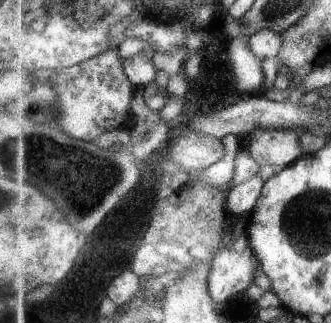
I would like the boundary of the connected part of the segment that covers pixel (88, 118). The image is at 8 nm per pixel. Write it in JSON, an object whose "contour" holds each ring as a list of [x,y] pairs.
{"contour":[[[117,49],[101,53],[75,66],[57,69],[47,81],[55,87],[59,95],[61,130],[79,140],[95,141],[105,132],[123,128],[131,116],[131,102],[137,90],[129,82]]]}

